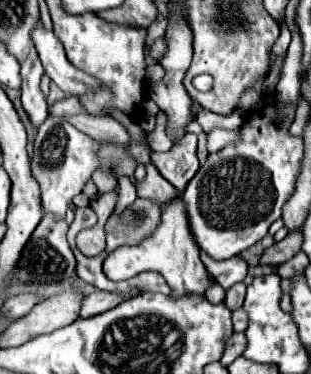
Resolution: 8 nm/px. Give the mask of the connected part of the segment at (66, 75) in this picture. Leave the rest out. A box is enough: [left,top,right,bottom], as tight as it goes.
[32,20,100,96]

